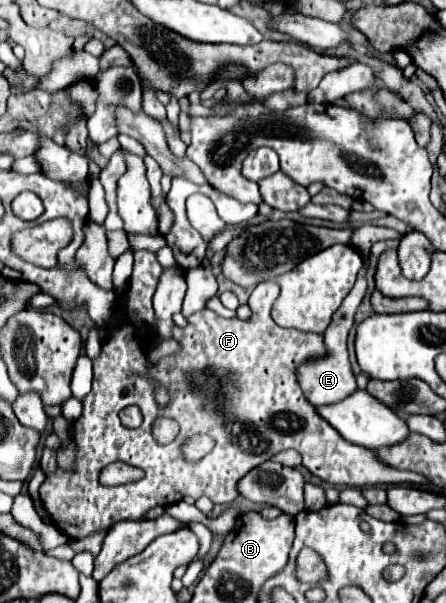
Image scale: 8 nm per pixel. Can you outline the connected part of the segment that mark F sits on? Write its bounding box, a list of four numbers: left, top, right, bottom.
[42,250,430,540]

